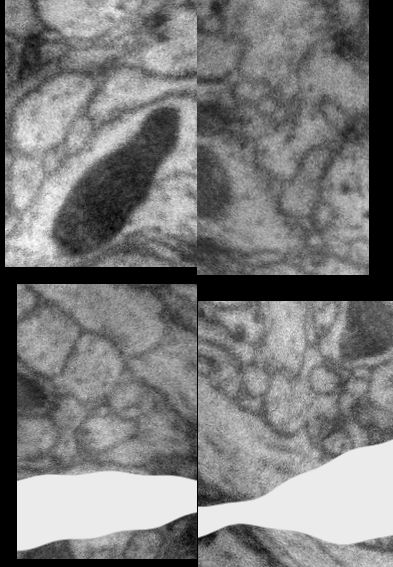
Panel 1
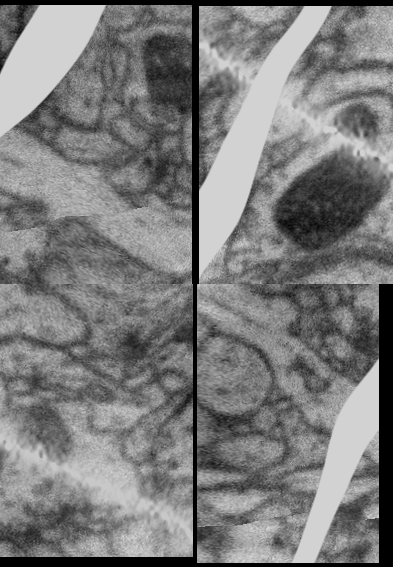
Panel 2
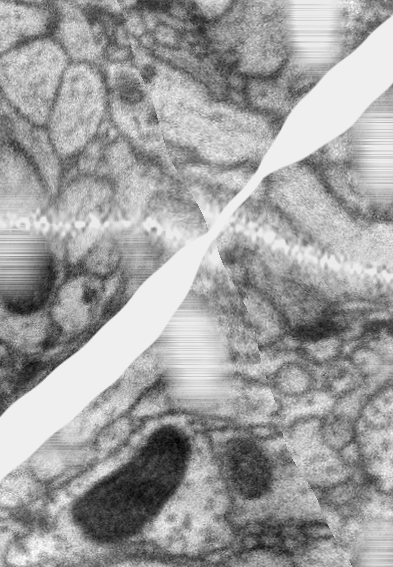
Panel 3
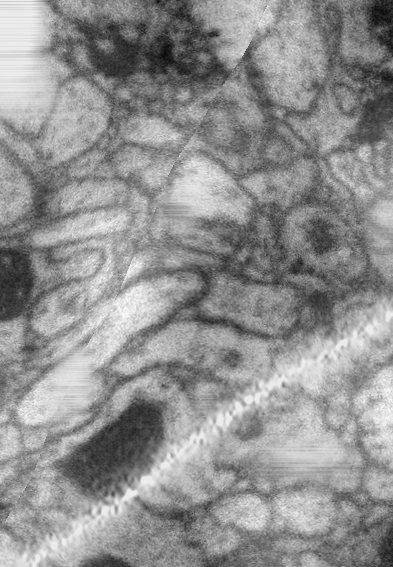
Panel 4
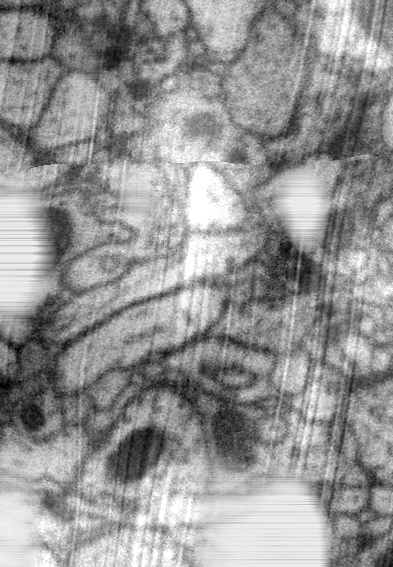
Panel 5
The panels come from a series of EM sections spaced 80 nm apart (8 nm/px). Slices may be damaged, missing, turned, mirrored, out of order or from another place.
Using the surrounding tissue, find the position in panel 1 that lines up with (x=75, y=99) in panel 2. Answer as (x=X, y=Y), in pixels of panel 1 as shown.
(x=283, y=355)

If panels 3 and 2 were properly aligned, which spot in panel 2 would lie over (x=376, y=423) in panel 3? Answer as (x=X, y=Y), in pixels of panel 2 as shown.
(x=174, y=434)

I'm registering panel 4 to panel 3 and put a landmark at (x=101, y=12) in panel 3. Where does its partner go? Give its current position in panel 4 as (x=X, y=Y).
(x=102, y=36)

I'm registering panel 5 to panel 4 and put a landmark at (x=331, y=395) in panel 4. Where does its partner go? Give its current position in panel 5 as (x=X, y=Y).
(x=329, y=420)

